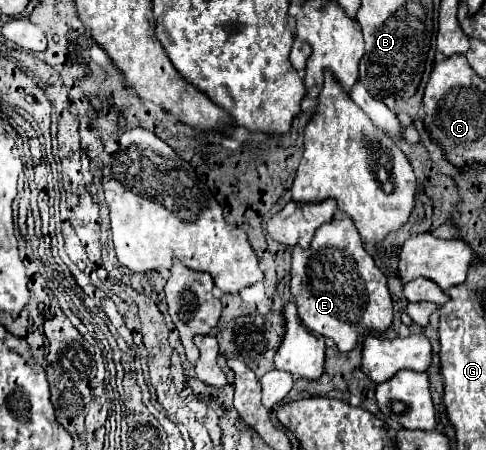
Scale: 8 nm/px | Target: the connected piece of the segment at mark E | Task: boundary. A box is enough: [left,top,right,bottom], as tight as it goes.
[291,212,393,352]

